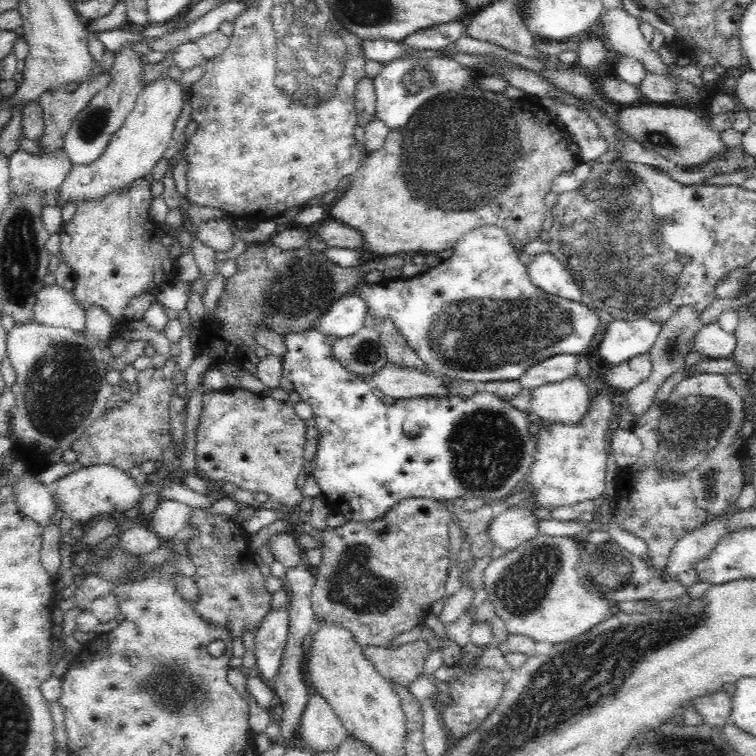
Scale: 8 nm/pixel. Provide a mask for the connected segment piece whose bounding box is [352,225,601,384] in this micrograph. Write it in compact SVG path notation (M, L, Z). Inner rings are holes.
M493 225L466 232L454 246L454 254L418 277L394 278L378 284L358 285L352 294L368 305L368 323L374 319L393 320L406 342L430 372L450 379L481 382L519 380L533 364L554 355L580 355L588 349L601 321L596 309L582 302L552 295L530 282L527 266L519 260L509 236Z

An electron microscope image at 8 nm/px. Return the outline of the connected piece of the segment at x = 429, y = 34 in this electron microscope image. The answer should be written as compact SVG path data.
M456 19L417 30L400 41L414 50L441 50L443 46L456 42L464 34L465 27L460 19Z

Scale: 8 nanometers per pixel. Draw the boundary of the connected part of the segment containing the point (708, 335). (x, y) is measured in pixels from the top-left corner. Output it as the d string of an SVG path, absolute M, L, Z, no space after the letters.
M718 323L708 324L694 338L692 352L699 352L710 359L730 359L735 346L735 334L728 333Z

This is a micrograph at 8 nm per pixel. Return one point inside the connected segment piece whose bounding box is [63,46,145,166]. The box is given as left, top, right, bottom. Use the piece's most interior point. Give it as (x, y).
(88, 135)

